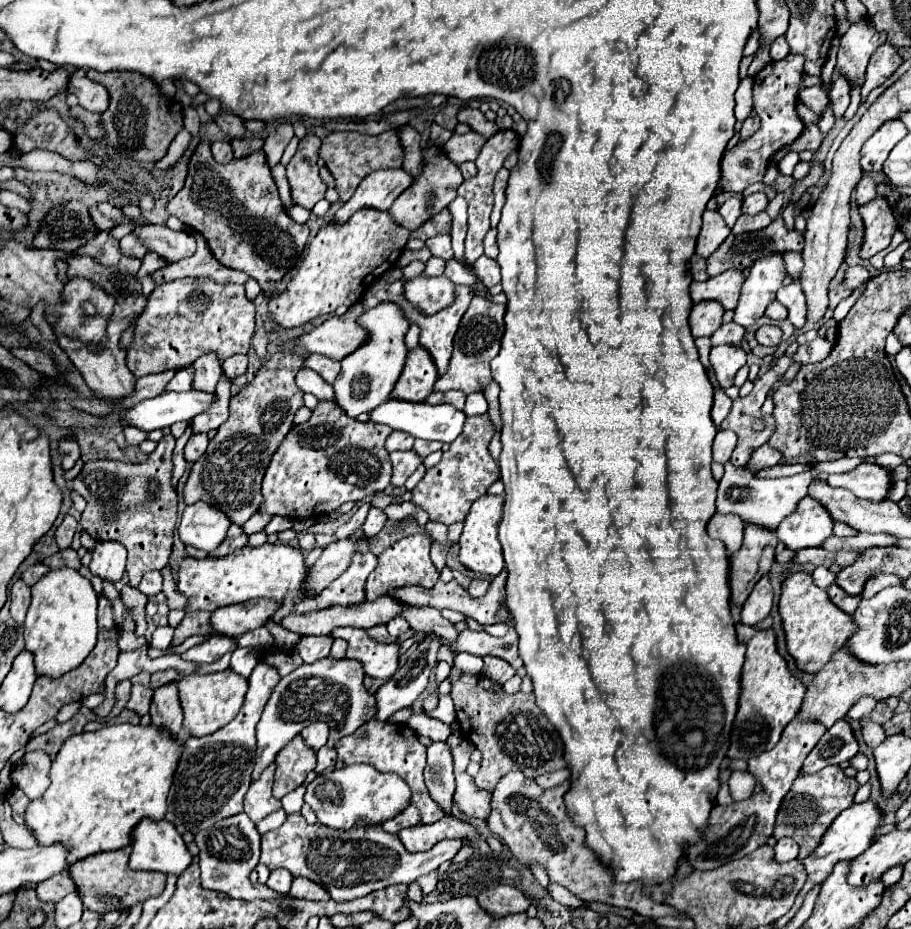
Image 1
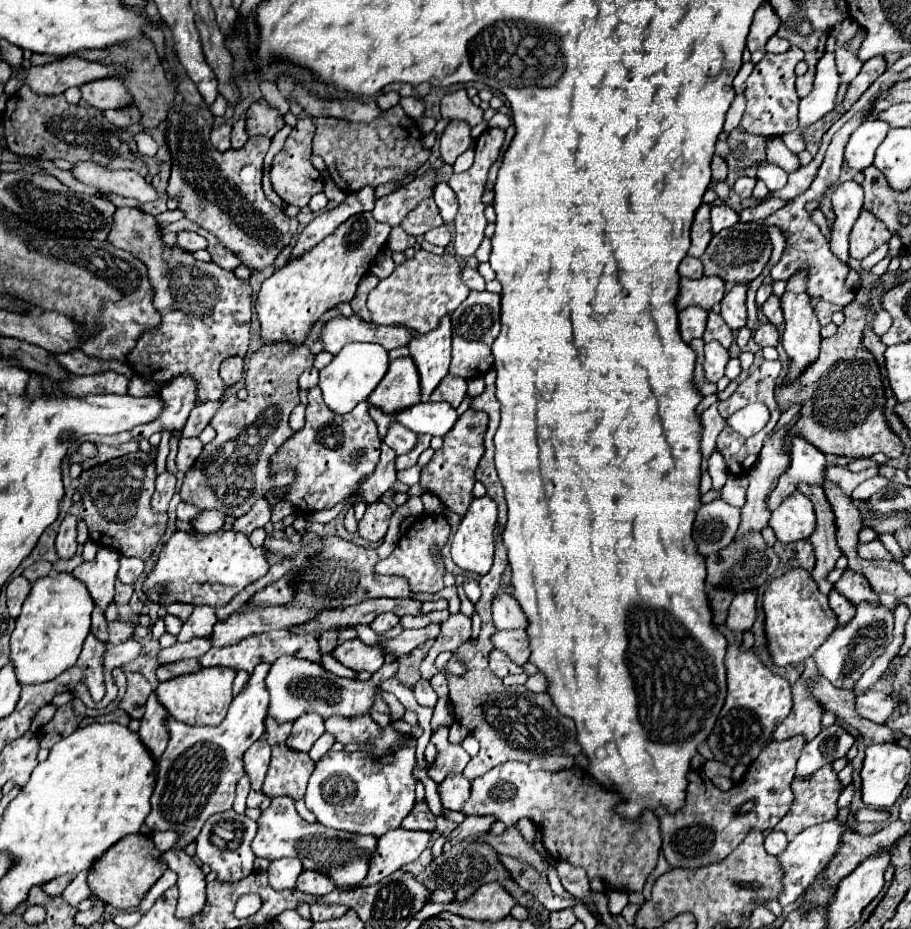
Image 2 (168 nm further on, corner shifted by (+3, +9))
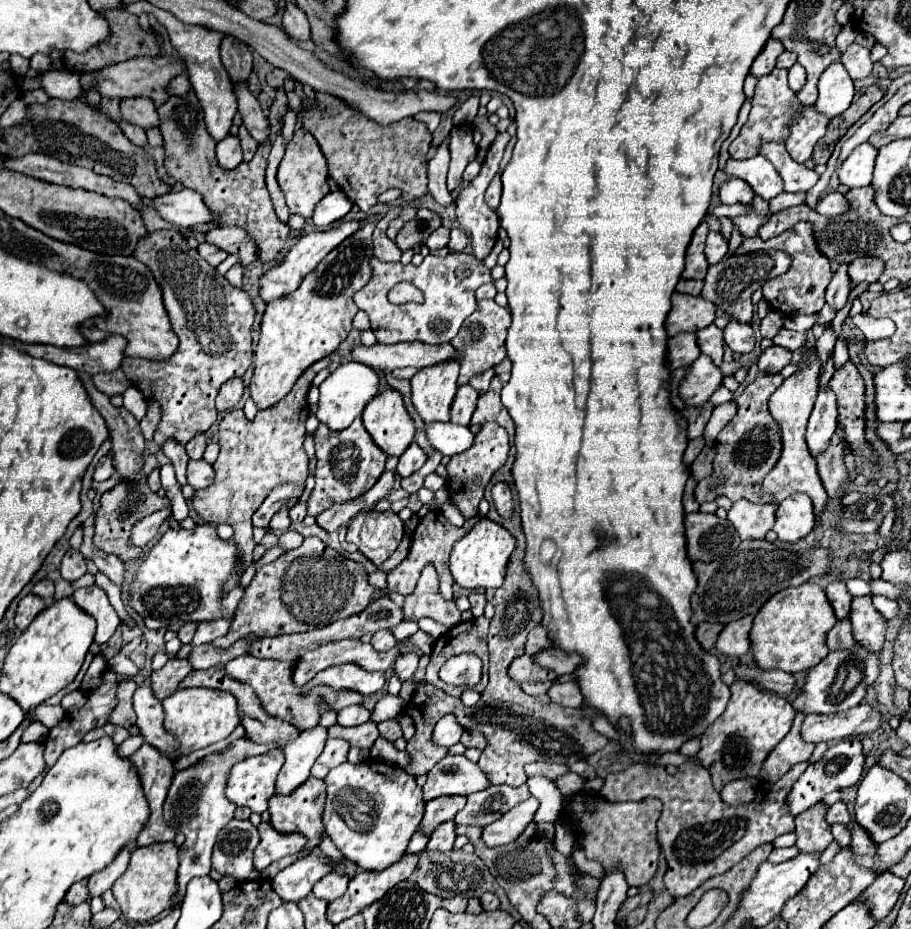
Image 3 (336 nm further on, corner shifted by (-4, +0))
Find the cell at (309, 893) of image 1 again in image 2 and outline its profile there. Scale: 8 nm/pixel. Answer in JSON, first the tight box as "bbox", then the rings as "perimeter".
{"bbox":[297,871,335,895],"perimeter":[[[303,871],[297,879],[297,889],[309,895],[327,895],[335,887],[333,887],[333,879],[329,879],[327,875],[321,875],[319,871]]]}

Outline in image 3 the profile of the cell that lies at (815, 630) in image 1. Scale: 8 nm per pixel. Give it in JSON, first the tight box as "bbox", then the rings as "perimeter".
{"bbox":[752,584,836,674],"perimeter":[[[800,584],[784,592],[774,594],[764,608],[754,616],[752,628],[752,652],[762,670],[784,670],[788,674],[804,672],[816,666],[826,654],[826,634],[832,630],[836,616],[824,590],[818,584]]]}

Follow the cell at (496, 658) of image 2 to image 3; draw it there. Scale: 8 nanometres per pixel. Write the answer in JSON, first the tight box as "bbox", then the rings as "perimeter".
{"bbox":[508,654,556,684],"perimeter":[[[528,654],[518,656],[516,660],[512,660],[510,668],[508,668],[508,676],[522,684],[522,682],[546,682],[546,680],[556,680],[554,672],[548,672],[544,668],[536,668],[536,664],[532,664],[532,658]]]}

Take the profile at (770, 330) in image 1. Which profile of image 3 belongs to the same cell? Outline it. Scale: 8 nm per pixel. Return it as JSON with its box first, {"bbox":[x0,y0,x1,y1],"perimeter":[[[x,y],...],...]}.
{"bbox":[758,346,792,374],"perimeter":[[[770,346],[762,352],[762,356],[758,358],[758,366],[762,370],[766,370],[768,374],[776,374],[780,372],[792,358],[792,352],[782,348],[782,346]]]}

